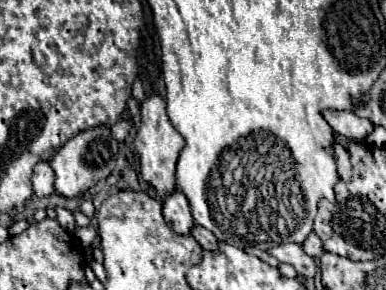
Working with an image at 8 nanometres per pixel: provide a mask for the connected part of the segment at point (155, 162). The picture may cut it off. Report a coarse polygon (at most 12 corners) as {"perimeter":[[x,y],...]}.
{"perimeter":[[150,93],[140,103],[136,133],[142,177],[158,195],[176,189],[182,135],[166,101]]}

